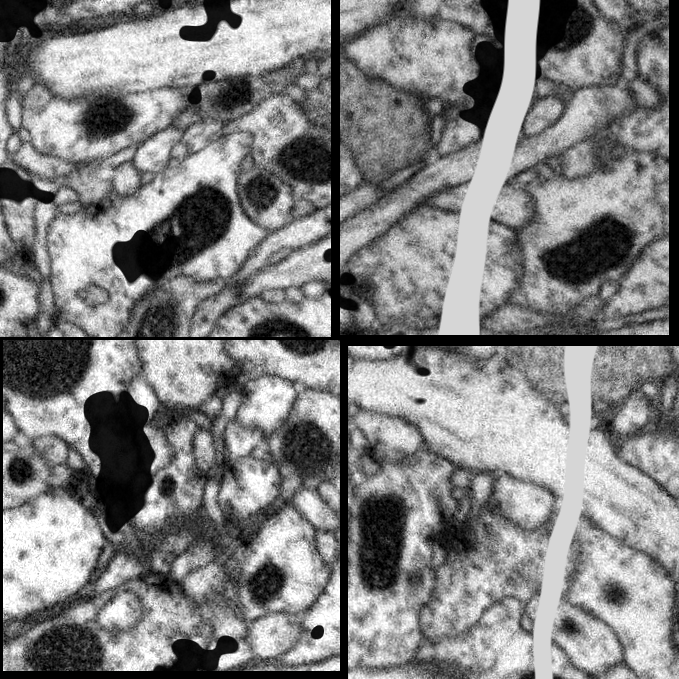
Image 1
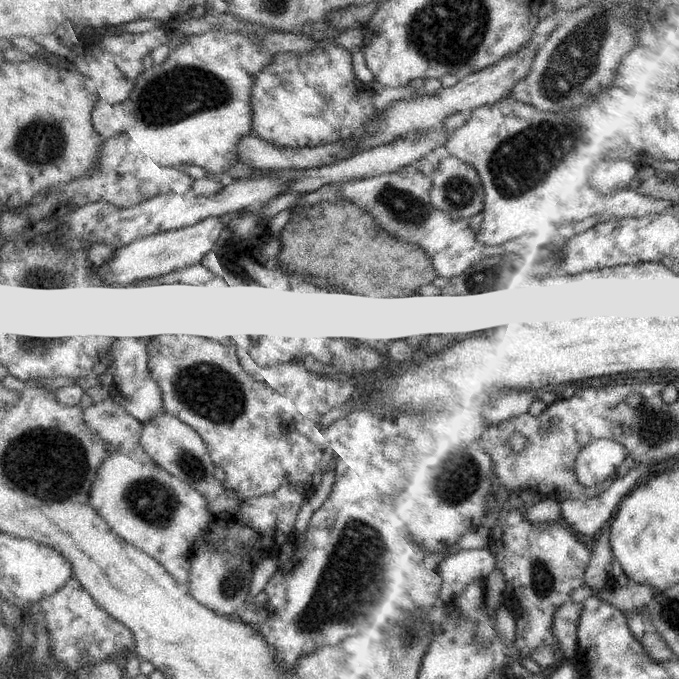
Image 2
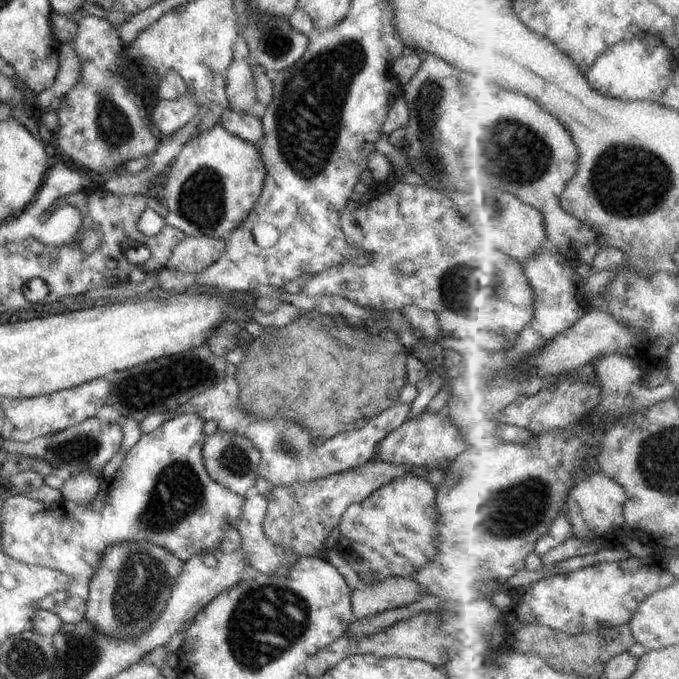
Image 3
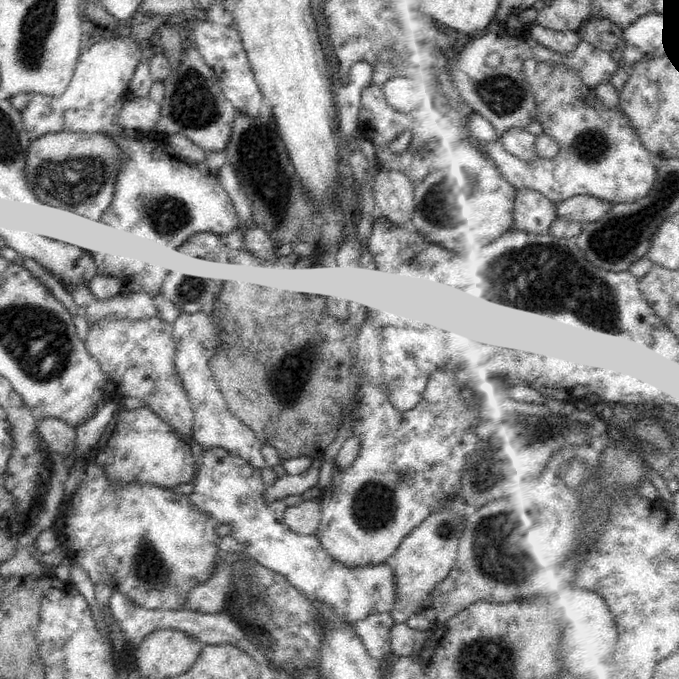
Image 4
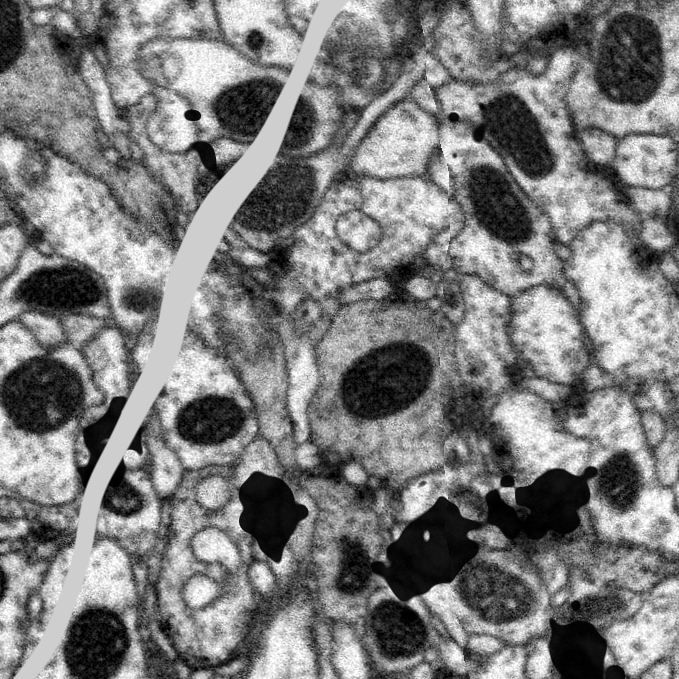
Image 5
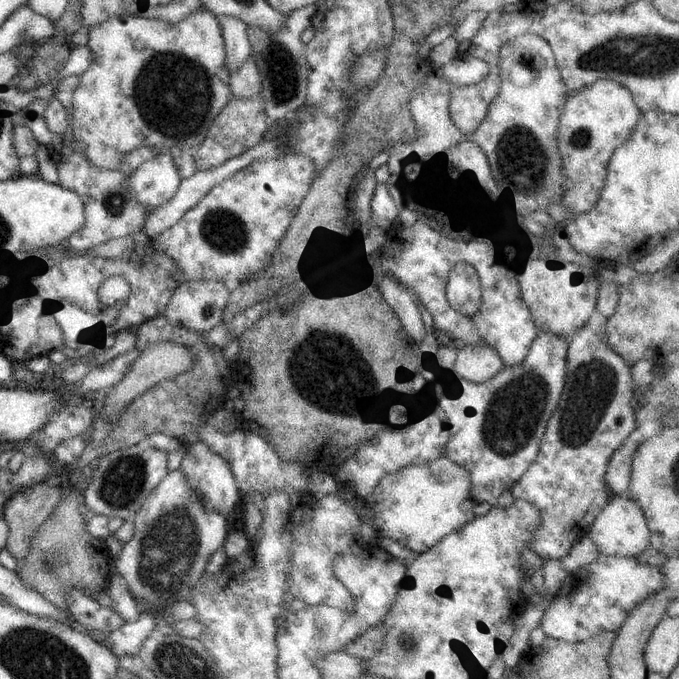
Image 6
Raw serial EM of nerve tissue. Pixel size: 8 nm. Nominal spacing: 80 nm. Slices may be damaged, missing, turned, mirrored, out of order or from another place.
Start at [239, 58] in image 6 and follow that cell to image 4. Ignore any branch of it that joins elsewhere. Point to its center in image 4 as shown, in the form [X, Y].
[583, 208]

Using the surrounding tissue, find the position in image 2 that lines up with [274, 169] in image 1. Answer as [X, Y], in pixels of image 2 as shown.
[446, 208]

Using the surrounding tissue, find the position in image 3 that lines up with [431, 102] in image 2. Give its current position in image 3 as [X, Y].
[271, 552]

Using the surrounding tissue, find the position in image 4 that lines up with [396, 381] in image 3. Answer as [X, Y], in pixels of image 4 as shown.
[282, 449]

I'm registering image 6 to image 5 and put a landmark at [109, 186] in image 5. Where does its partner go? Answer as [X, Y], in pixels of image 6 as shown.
[390, 67]

